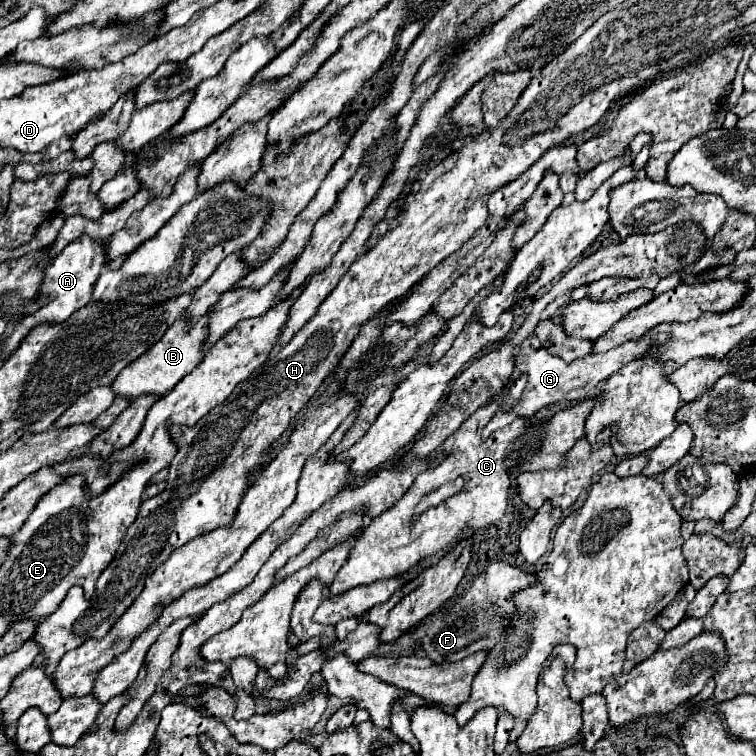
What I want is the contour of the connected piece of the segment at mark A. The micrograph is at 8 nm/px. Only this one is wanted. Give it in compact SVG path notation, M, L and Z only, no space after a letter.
M89 237L77 239L73 241L69 247L65 247L57 257L51 259L49 265L45 265L43 271L43 283L37 291L39 299L49 299L47 303L43 303L43 307L39 307L35 313L23 315L9 333L1 335L1 339L5 339L5 351L15 351L21 343L21 339L33 331L33 327L41 325L41 323L65 323L65 319L69 319L77 309L81 309L83 305L89 303L91 299L91 291L93 285L103 269L105 263L105 249L101 247L105 241L93 241Z

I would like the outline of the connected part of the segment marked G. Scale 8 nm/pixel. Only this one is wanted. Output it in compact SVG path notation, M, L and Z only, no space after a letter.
M649 333L649 335L645 335L645 337L637 339L637 341L623 343L619 347L613 347L613 349L605 351L605 353L591 353L591 355L587 355L583 359L577 359L577 361L571 361L571 363L565 363L563 359L549 355L543 347L541 349L533 349L531 345L523 345L519 349L519 353L515 355L515 371L513 371L513 375L507 381L507 385L505 385L503 391L507 391L507 387L513 383L515 375L519 375L519 373L527 373L529 375L527 387L525 387L521 399L517 401L517 405L513 405L509 411L503 411L501 409L501 411L495 413L495 417L487 423L487 427L483 431L483 437L487 439L493 431L509 425L515 417L531 417L539 409L543 409L543 407L547 407L551 403L559 403L559 401L581 401L581 399L585 399L589 395L589 391L595 389L601 381L605 381L609 375L617 373L625 363L629 363L629 361L633 361L637 357L643 357L653 345L655 345L653 343L653 335Z

